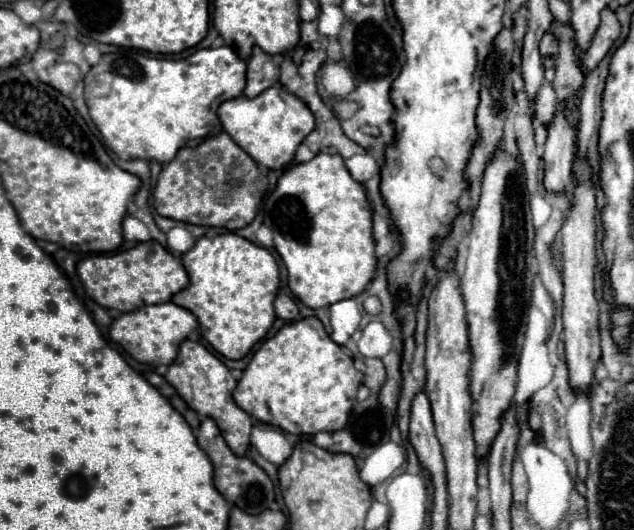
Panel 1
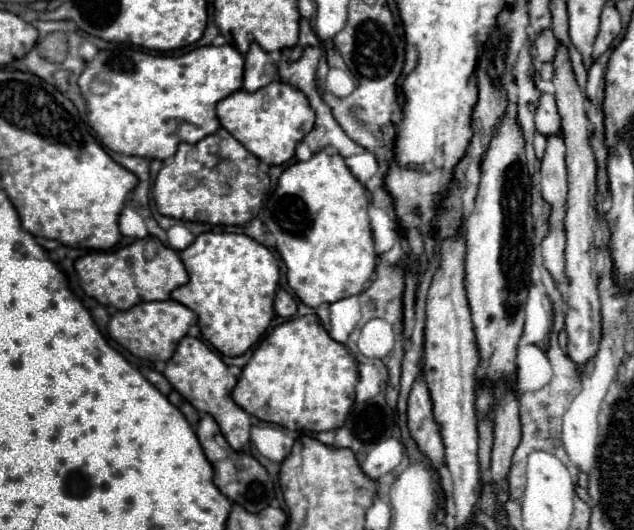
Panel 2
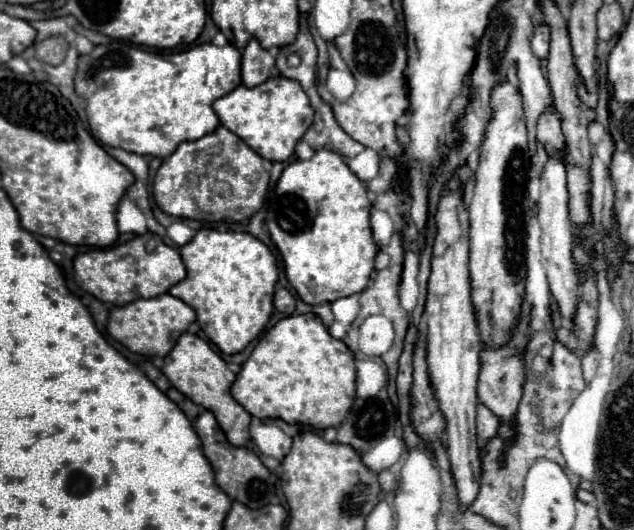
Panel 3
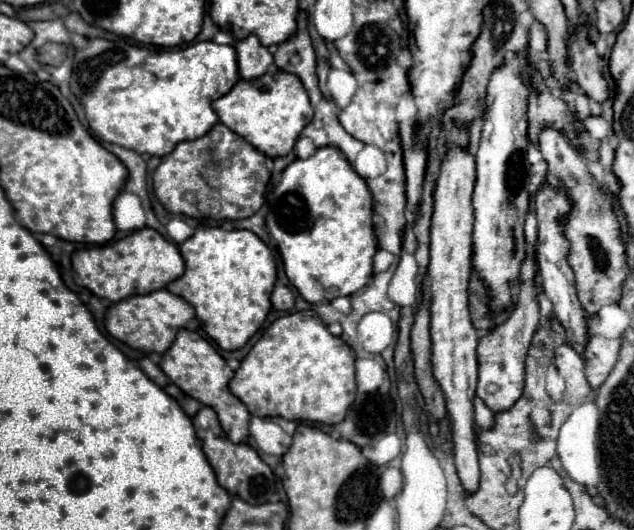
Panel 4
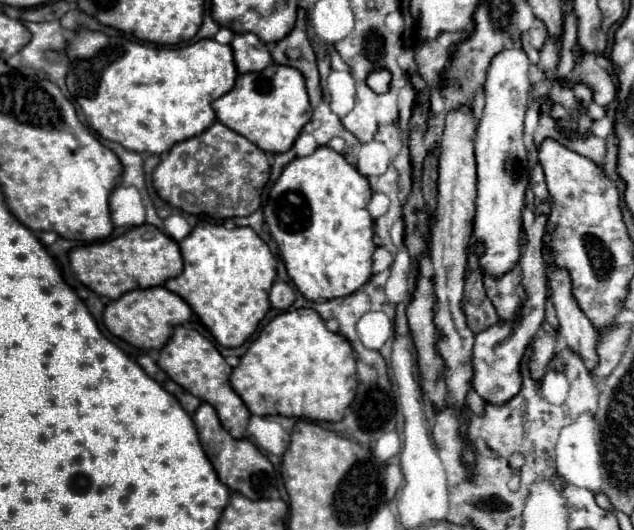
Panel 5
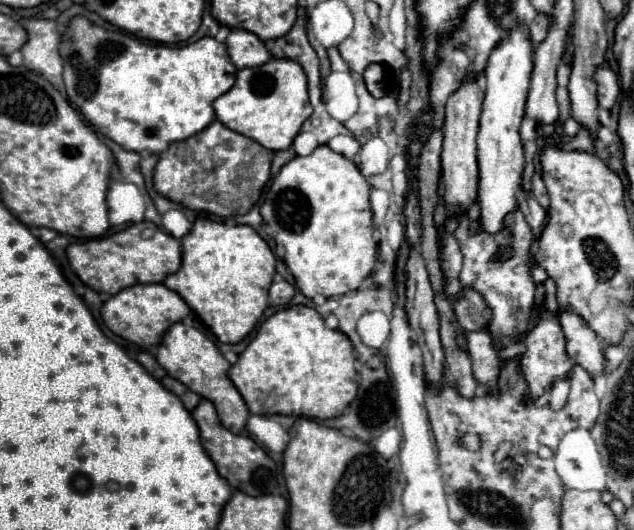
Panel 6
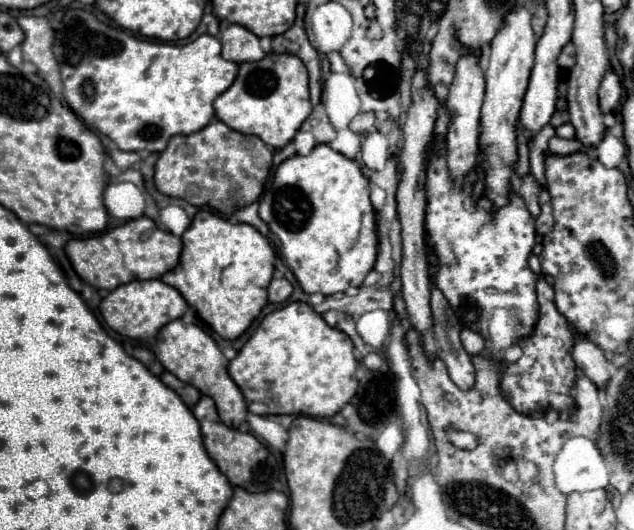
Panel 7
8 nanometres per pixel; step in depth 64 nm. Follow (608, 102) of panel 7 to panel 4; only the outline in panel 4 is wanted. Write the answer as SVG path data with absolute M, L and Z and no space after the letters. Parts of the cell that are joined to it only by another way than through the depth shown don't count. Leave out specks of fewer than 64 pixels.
M576 38L576 42L570 46L570 56L572 56L572 74L578 82L578 86L596 102L604 102L610 94L608 82L602 76L600 64L598 64L598 54L592 42L586 38Z

